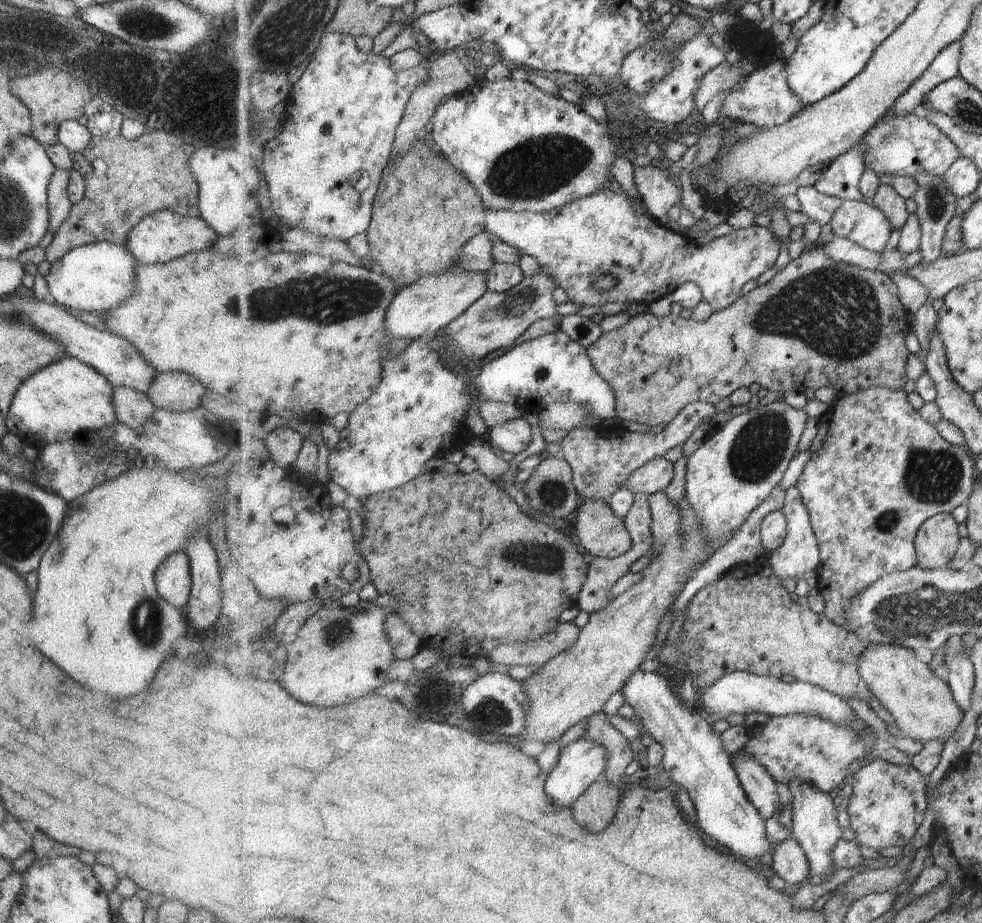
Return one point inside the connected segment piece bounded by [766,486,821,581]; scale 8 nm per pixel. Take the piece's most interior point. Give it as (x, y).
(800, 553)

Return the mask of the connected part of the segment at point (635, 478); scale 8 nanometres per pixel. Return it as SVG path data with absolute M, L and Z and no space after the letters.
M657 457L633 472L625 488L646 495L664 491L673 482L674 470L674 462Z

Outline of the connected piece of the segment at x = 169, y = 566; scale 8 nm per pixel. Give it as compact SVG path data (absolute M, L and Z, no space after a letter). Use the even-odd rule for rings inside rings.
M183 550L165 556L154 570L157 594L178 609L187 602L190 593L190 566Z

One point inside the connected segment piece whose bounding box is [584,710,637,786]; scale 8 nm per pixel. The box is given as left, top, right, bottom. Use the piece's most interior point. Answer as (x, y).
(621, 752)

